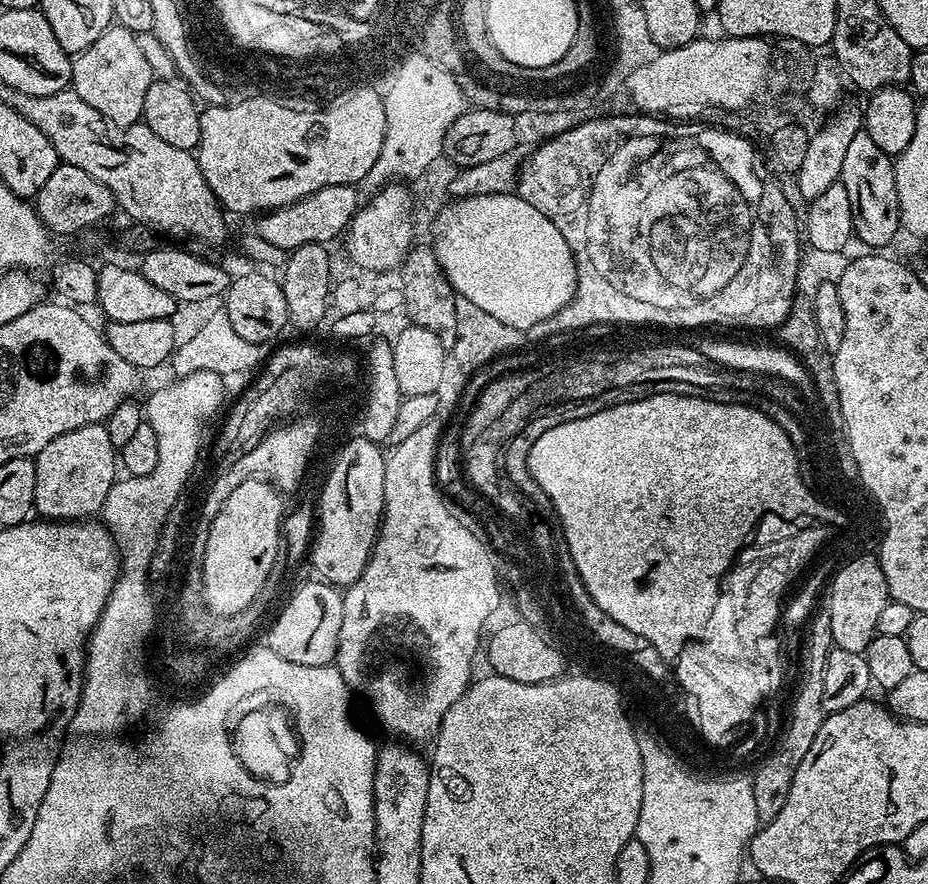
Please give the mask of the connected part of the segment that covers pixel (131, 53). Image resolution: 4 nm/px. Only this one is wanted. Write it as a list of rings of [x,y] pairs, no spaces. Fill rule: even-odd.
[[[109,26],[98,42],[79,53],[72,62],[71,91],[119,128],[129,128],[143,117],[146,90],[150,90],[154,79],[150,62],[146,62],[146,54],[142,54],[136,38],[137,33],[126,28]]]

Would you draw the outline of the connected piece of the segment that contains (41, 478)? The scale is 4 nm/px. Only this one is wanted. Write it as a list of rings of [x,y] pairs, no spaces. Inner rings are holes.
[[[103,423],[87,424],[54,438],[54,442],[46,442],[34,459],[34,508],[41,517],[49,520],[93,517],[103,509],[106,494],[110,494],[118,479],[118,450],[110,442],[110,434]]]

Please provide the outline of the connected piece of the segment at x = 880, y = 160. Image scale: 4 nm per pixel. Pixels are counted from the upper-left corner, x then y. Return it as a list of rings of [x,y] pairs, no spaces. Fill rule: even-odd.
[[[861,130],[847,147],[847,153],[843,159],[839,183],[846,186],[846,194],[850,194],[852,211],[858,223],[854,228],[854,236],[857,241],[861,240],[868,250],[884,250],[888,243],[896,236],[896,231],[901,231],[900,203],[898,202],[898,186],[896,185],[896,169],[893,157],[887,156],[884,151],[870,139],[870,134]]]

